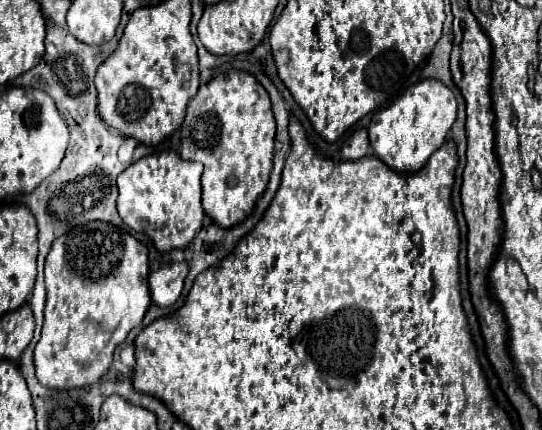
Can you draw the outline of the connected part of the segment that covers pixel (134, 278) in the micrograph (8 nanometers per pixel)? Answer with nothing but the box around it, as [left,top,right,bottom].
[35,222,149,388]

